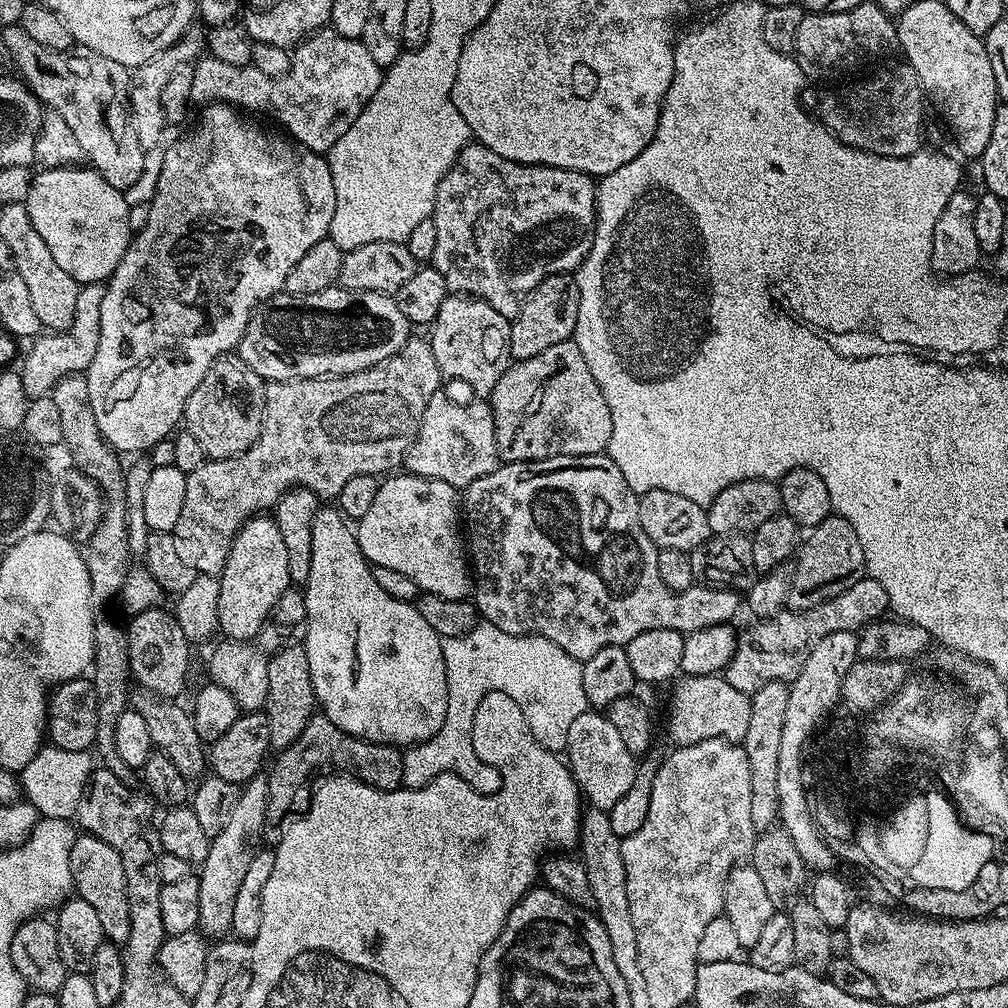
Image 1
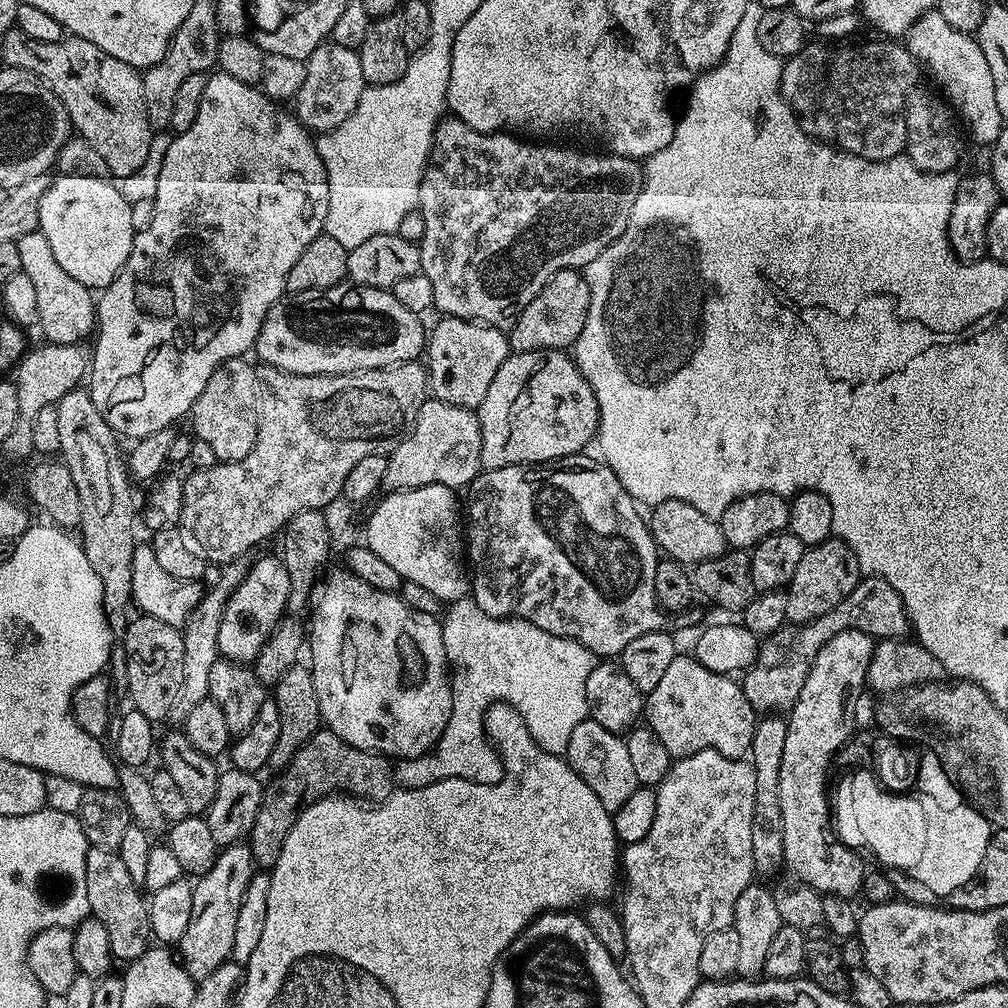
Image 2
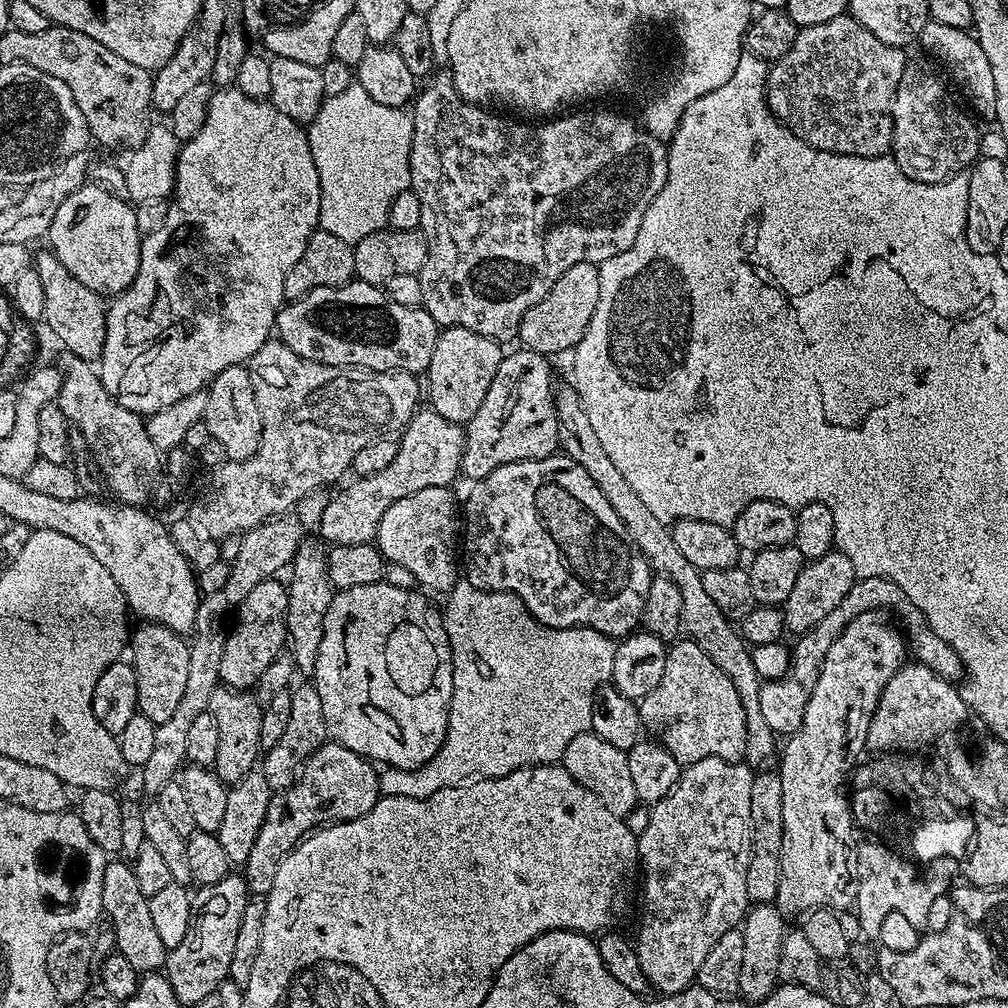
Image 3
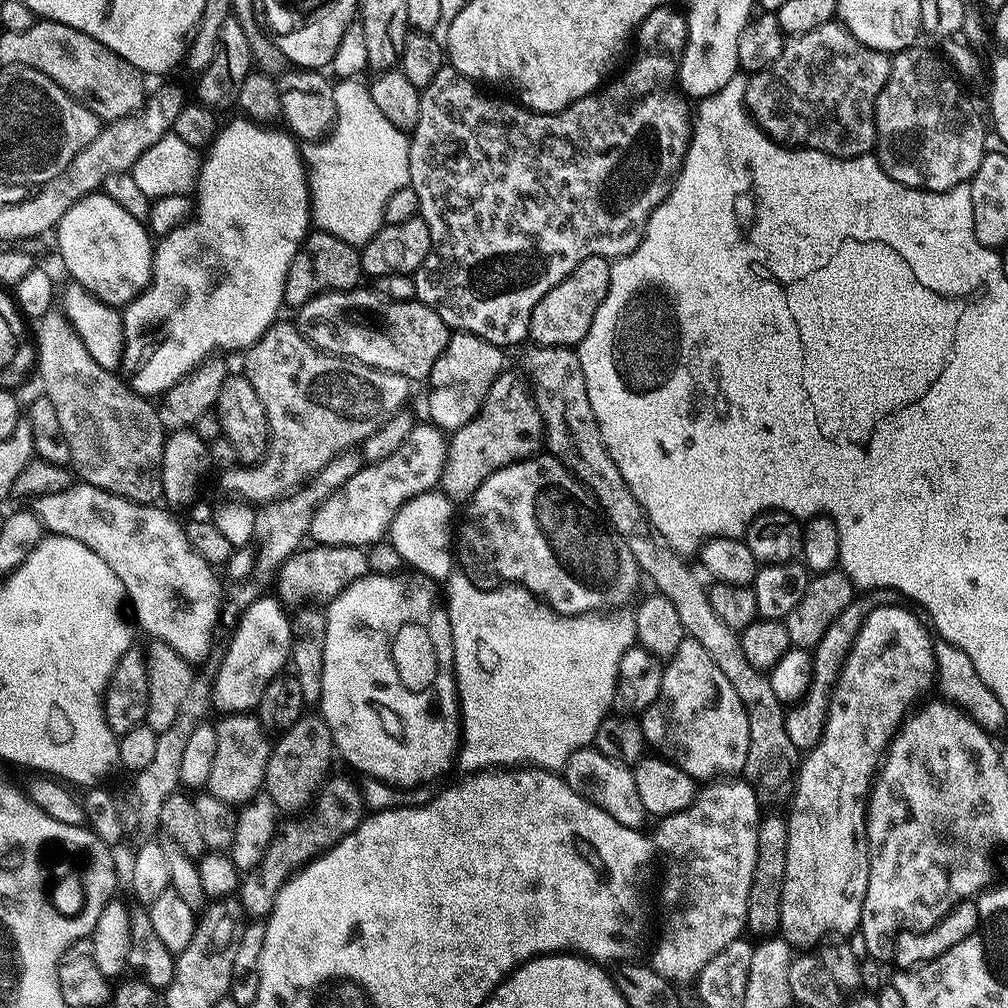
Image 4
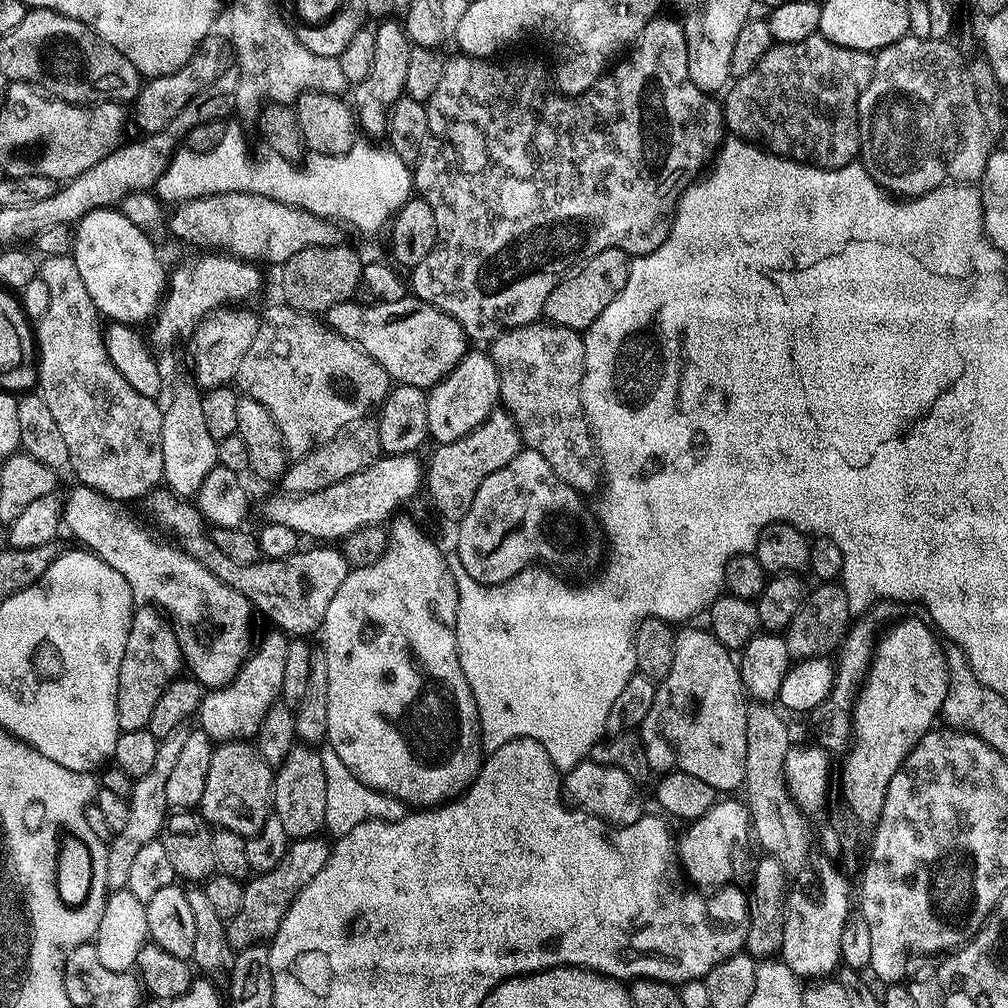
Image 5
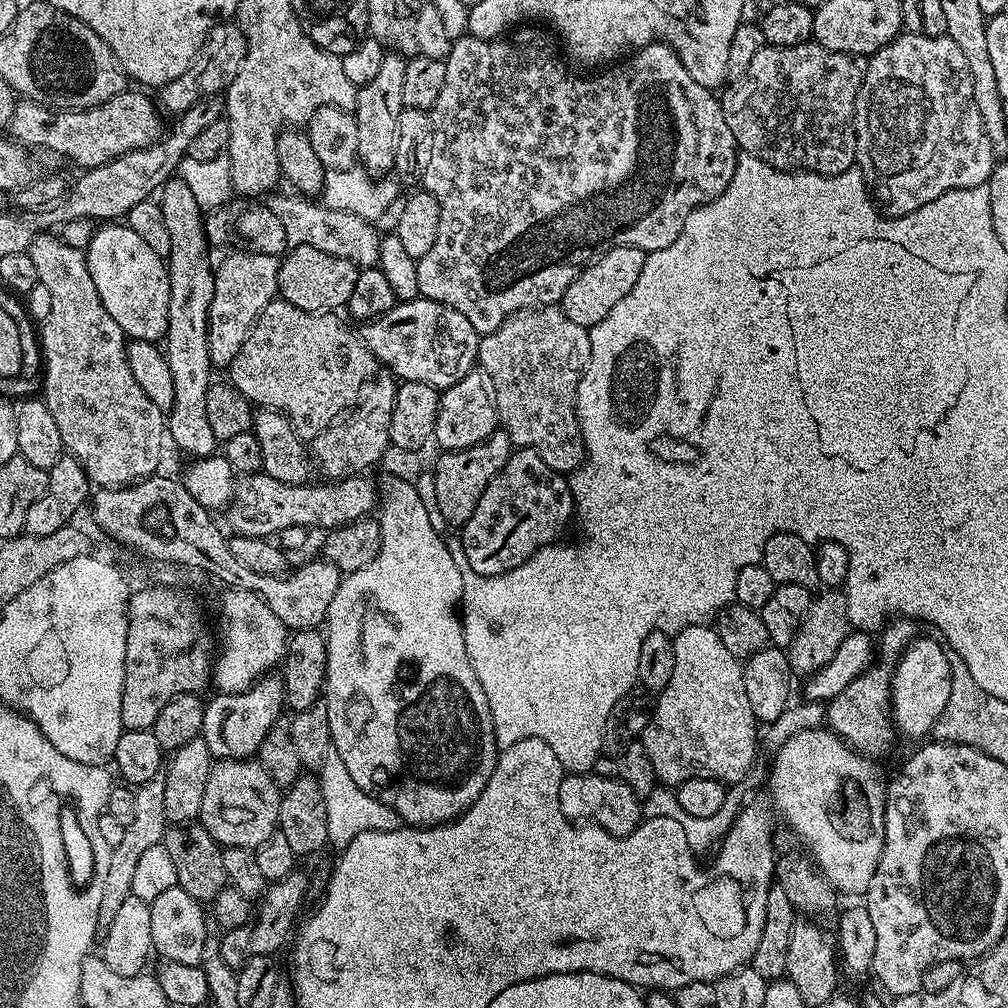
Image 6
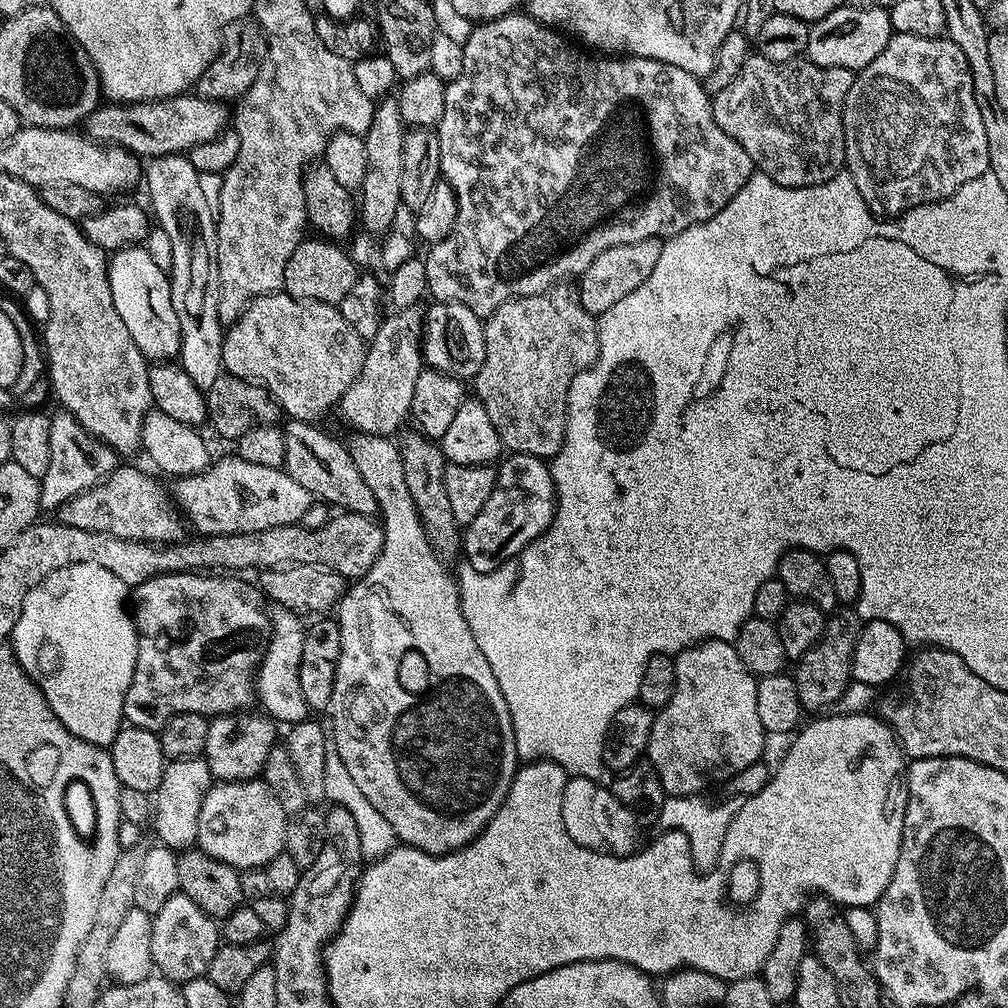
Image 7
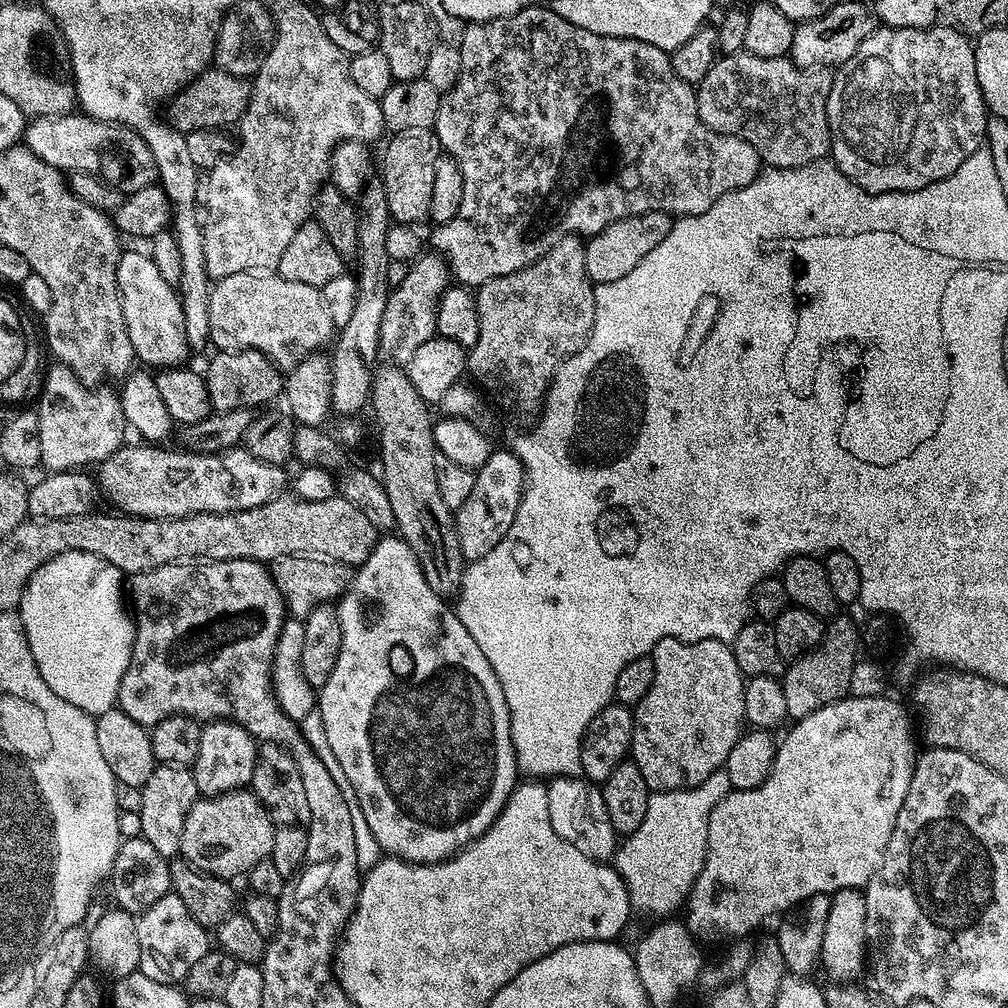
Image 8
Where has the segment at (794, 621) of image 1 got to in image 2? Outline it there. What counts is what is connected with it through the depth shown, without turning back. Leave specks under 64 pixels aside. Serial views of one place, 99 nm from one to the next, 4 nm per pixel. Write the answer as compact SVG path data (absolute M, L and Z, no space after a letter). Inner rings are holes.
M864 576L850 590L850 594L834 610L826 610L822 618L811 620L808 624L784 625L774 634L763 637L759 641L759 652L752 667L743 673L742 687L750 706L757 714L780 714L791 709L792 704L802 694L802 686L806 682L806 674L810 674L810 666L814 658L818 658L818 650L834 638L834 634L842 634L842 630L862 630L873 638L904 638L909 635L910 625L904 609L902 598L890 582L877 576Z

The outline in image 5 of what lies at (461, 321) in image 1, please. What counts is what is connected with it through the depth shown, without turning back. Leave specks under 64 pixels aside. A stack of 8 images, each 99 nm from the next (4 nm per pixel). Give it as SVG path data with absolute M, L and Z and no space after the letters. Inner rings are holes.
M469 350L448 374L428 392L428 434L436 444L458 442L470 430L482 426L491 412L497 411L500 400L500 375L487 351Z

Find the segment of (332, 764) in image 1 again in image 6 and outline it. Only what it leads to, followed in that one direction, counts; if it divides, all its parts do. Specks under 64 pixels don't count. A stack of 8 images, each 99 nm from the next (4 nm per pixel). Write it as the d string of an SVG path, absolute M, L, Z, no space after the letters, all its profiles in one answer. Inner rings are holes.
M293 870L290 874L286 874L286 878L271 881L267 885L263 896L255 905L252 919L241 928L225 931L224 936L219 937L220 953L226 962L226 966L238 970L243 964L250 962L250 958L258 958L259 956L275 957L277 955L276 951L284 943L286 943L285 945L289 943L290 937L301 919L300 907L303 906L304 895L308 892L308 876L300 871Z

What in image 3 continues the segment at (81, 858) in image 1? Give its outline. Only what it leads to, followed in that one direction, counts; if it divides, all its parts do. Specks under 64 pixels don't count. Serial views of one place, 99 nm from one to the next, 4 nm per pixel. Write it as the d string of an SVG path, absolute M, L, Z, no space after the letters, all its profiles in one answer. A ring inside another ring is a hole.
M120 858L109 859L106 870L102 874L102 906L103 915L108 916L110 929L115 940L115 951L134 970L141 974L156 974L164 967L168 960L169 948L162 946L160 936L157 934L154 922L150 915L148 897L142 894L138 887L138 878L134 878L131 863Z

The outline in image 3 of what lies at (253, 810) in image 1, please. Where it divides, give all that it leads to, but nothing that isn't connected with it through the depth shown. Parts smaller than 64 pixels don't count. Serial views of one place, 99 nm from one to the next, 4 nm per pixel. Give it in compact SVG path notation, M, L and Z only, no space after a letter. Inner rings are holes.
M230 874L222 878L222 882L214 882L205 888L197 887L195 891L198 903L186 930L186 938L170 949L163 967L181 1006L193 1006L228 980L230 957L234 955L234 945L238 939L238 926L242 926L250 899L246 882L240 874Z

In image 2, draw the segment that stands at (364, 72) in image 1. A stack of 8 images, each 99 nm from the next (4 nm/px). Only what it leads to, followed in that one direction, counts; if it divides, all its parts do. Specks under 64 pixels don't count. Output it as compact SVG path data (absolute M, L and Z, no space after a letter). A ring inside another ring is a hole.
M331 42L322 43L306 61L306 82L302 82L302 88L294 97L294 115L313 133L332 132L358 106L365 87L359 51Z

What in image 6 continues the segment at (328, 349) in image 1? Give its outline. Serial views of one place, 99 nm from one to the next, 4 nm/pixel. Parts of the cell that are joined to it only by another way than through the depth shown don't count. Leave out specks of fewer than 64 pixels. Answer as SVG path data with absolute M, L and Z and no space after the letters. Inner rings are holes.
M401 300L393 308L386 310L386 314L367 321L361 328L364 329L359 329L358 335L363 340L365 348L383 367L385 364L390 368L388 370L393 377L401 381L426 382L426 386L443 390L466 378L466 374L473 371L478 364L481 333L476 332L474 326L470 326L470 322L466 322L466 318L458 314L458 310L433 300Z

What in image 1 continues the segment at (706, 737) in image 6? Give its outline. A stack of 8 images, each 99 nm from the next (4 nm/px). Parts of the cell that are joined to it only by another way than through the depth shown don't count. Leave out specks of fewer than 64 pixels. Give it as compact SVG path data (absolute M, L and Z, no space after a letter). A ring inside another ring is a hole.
M723 675L687 676L675 681L676 689L668 700L668 732L672 735L672 744L693 744L710 738L743 742L746 730L750 727L750 696L742 690L734 690L730 682L724 680Z

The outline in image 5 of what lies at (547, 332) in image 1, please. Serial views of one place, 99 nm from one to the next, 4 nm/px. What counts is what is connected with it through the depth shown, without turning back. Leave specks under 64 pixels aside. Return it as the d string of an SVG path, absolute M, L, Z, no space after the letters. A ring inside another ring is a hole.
M611 248L594 254L585 264L581 264L571 276L566 276L562 283L550 290L550 298L546 298L543 319L558 327L569 328L578 333L583 333L606 310L618 294L626 286L630 257L628 253Z

